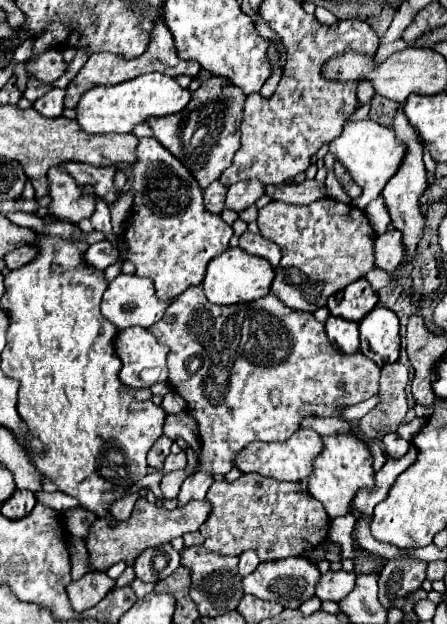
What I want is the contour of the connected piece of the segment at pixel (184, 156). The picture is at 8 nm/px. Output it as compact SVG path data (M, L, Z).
M210 76L198 90L192 92L192 100L182 112L172 116L148 118L154 138L194 174L200 188L204 190L210 182L218 180L220 172L232 164L236 150L240 148L240 120L244 110L246 94L230 84L228 78Z

